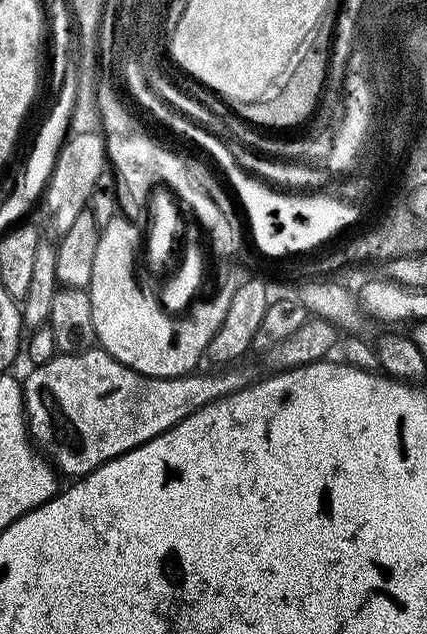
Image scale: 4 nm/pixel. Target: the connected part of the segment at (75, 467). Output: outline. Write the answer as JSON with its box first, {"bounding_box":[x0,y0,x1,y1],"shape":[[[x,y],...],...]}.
{"bounding_box":[25,347,253,475],"shape":[[[88,347],[77,353],[60,352],[34,372],[25,381],[26,388],[35,389],[40,385],[47,392],[55,408],[55,425],[67,440],[68,447],[75,452],[75,461],[67,465],[68,471],[74,475],[90,473],[98,465],[149,443],[157,435],[179,425],[181,419],[193,411],[219,397],[241,391],[253,381],[247,373],[239,373],[236,377],[215,377],[212,381],[196,375],[150,377],[133,371],[98,347]]]}

